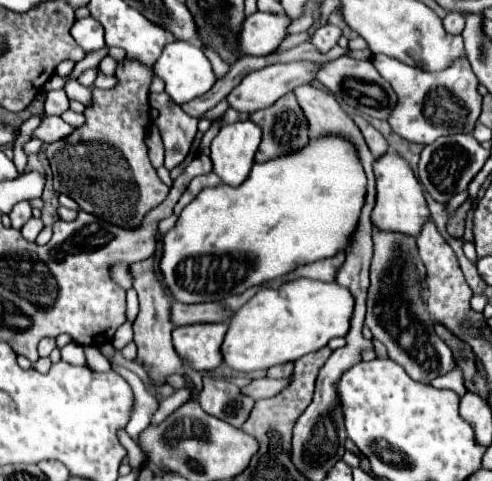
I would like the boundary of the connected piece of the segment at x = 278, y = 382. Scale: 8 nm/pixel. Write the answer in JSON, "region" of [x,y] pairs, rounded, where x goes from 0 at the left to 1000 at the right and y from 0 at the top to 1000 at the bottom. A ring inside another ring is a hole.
{"region":[[[535,784],[535,788],[510,792],[510,800],[502,800],[494,813],[502,821],[514,821],[514,830],[535,830],[535,825],[555,825],[571,817],[579,805],[587,805],[587,796],[591,796],[591,784],[579,784],[579,788]]]}

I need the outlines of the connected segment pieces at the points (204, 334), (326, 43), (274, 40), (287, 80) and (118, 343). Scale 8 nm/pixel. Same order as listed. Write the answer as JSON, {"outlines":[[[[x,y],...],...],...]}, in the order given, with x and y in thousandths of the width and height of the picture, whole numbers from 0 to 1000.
{"outlines":[[[[461,672],[376,676],[352,684],[352,721],[364,742],[400,771],[433,771],[453,755],[449,713]]],[[[657,52],[657,56],[648,56],[632,73],[628,89],[636,89],[648,110],[665,110],[673,98],[685,94],[689,77],[693,77],[693,60],[689,56],[681,56],[681,52]]],[[[514,27],[498,40],[490,69],[494,114],[543,114],[555,110],[571,85],[583,77],[583,56],[591,40],[571,27]]],[[[596,127],[596,131],[563,131],[563,135],[547,135],[539,143],[514,148],[465,193],[465,202],[461,202],[465,218],[482,231],[502,231],[502,235],[539,227],[539,222],[555,218],[571,198],[596,189],[600,181],[632,173],[640,164],[640,152],[652,139],[657,139],[657,131],[644,131],[644,127]]],[[[254,672],[254,676],[246,676],[246,680],[238,684],[238,692],[234,692],[234,701],[230,701],[230,721],[234,721],[238,730],[246,730],[266,705],[270,705],[266,672]]]]}

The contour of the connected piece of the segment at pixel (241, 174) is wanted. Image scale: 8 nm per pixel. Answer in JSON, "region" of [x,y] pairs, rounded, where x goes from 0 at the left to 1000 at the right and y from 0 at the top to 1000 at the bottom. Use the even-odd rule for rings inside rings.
{"region":[[[510,247],[449,264],[441,285],[429,293],[429,335],[433,356],[457,385],[482,389],[502,372],[526,297],[530,264]]]}

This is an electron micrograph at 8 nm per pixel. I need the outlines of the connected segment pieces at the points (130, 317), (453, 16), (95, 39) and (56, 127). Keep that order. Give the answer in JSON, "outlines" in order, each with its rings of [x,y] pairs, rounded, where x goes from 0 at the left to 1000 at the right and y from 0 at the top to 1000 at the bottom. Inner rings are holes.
{"outlines":[[[[268,601],[256,607],[256,665],[272,669],[283,649],[283,626],[278,611],[268,611]]],[[[913,27],[913,31],[904,31],[900,52],[904,52],[904,64],[909,69],[933,73],[941,64],[941,56],[945,56],[945,35],[941,31],[929,31],[929,27]]],[[[173,35],[173,40],[157,40],[148,60],[144,60],[148,81],[169,98],[173,110],[193,106],[213,98],[209,85],[209,56],[201,44],[193,44],[189,35]]],[[[87,243],[83,260],[71,272],[71,289],[87,289],[91,297],[108,297],[108,293],[124,293],[136,281],[148,277],[148,264],[140,256],[132,256],[124,243]]]]}

